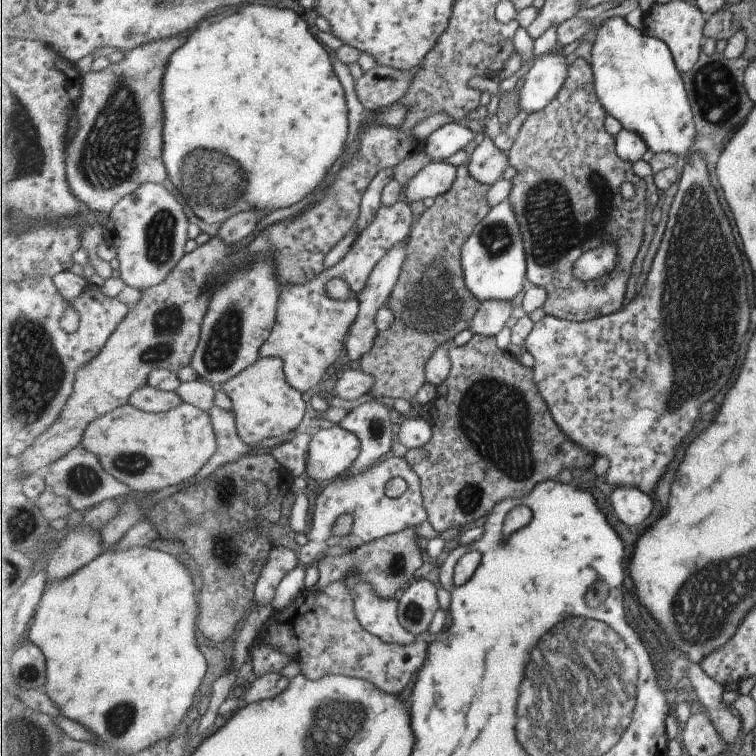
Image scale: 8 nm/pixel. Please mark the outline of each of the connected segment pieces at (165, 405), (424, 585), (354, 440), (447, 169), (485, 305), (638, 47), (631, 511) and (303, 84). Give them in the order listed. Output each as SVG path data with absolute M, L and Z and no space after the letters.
M147 384L130 396L129 404L152 413L167 413L183 404L180 394L164 391Z
M419 579L404 590L399 601L399 622L415 636L429 630L439 610L437 588L429 580Z
M335 424L328 429L321 429L312 436L306 462L306 474L313 483L316 480L335 480L339 474L345 474L360 457L362 440L358 434Z
M431 161L406 184L404 194L407 202L419 202L429 196L445 194L451 190L458 173L458 167L449 162Z
M503 299L483 301L473 317L471 329L474 334L495 337L507 326L513 314L513 302Z
M610 17L605 22L602 22L601 26L595 30L595 42L593 47L593 58L592 65L595 71L595 88L597 93L599 93L599 98L602 105L608 110L609 114L621 122L622 126L636 133L639 133L648 144L648 148L654 153L666 153L674 152L677 156L678 154L686 154L686 157L695 152L691 149L693 146L693 138L698 136L695 121L693 120L693 110L691 110L691 104L689 104L689 98L687 98L687 90L685 90L685 84L683 84L683 78L681 78L681 71L676 65L674 54L671 52L670 47L665 41L661 39L649 36L644 32L643 29L635 30L633 26L629 26L625 22L624 17Z
M619 486L613 490L611 504L619 518L629 526L639 526L649 520L653 512L653 498L639 488Z
M259 2L205 18L199 22L195 29L190 31L189 35L187 42L178 48L170 58L163 77L163 160L166 163L168 178L193 208L196 216L209 224L213 224L213 222L223 224L227 222L228 218L233 218L241 211L289 208L289 206L301 202L305 196L309 196L323 182L323 178L327 176L331 166L343 154L347 138L349 138L349 108L347 108L345 90L335 74L331 56L329 56L325 45L313 36L307 22L297 12L259 5Z

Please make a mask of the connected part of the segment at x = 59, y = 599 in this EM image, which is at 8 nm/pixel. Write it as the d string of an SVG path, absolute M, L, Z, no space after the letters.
M130 547L126 550L113 549L101 553L69 578L49 585L42 596L30 626L19 638L35 643L43 651L43 654L47 654L47 686L43 686L43 689L55 700L55 704L59 706L59 710L65 716L83 724L87 730L91 730L98 739L93 743L106 749L115 748L115 750L128 755L137 754L137 752L151 748L153 744L158 744L175 734L175 730L181 726L183 718L188 715L189 708L193 707L195 696L203 684L203 678L207 676L207 660L199 648L201 638L195 630L198 628L198 596L199 590L195 588L191 574L175 556L147 547Z

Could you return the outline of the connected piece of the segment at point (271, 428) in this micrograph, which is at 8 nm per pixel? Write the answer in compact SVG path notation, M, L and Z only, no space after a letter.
M278 356L261 357L255 364L251 364L231 380L219 384L220 389L228 397L232 411L235 414L233 421L237 428L237 436L245 444L253 445L273 438L289 434L291 430L299 428L303 418L308 416L307 394L294 389L286 379L284 360Z

